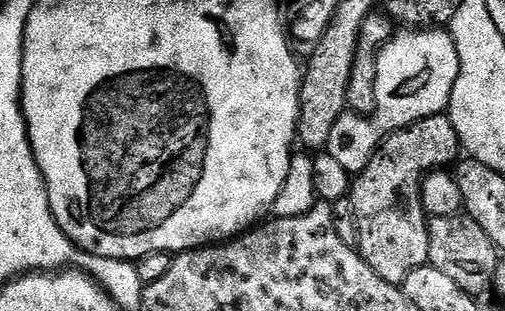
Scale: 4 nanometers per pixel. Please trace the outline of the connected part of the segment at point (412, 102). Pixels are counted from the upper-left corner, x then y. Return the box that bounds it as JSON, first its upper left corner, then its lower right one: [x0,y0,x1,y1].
[324,29,460,177]

